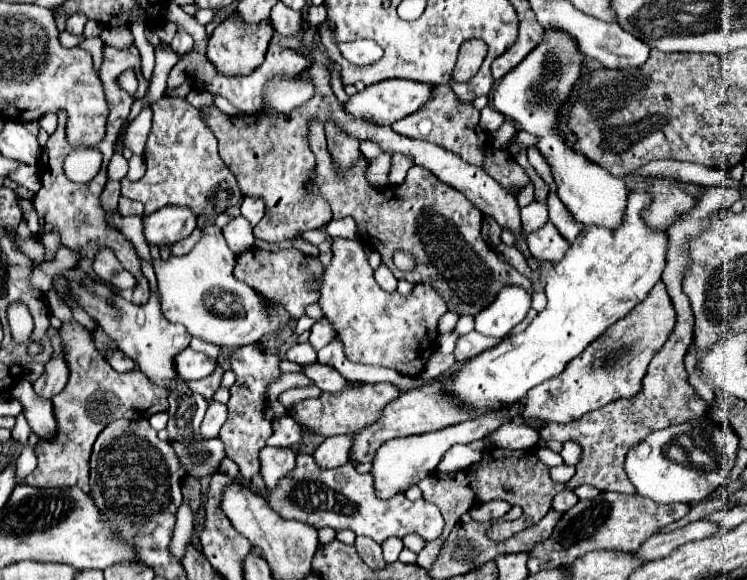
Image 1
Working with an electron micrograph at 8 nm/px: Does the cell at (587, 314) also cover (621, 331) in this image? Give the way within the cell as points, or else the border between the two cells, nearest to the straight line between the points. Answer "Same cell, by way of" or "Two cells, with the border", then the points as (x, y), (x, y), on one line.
Two cells, with the border (588, 346), (596, 338), (601, 337), (610, 326), (625, 318), (626, 314), (629, 314), (635, 307)

